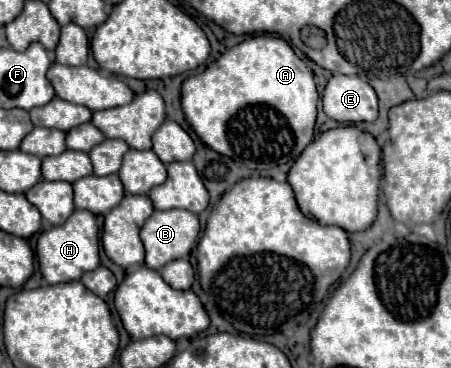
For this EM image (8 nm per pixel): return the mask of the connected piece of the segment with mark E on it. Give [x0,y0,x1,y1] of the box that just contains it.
[324,74,378,122]

